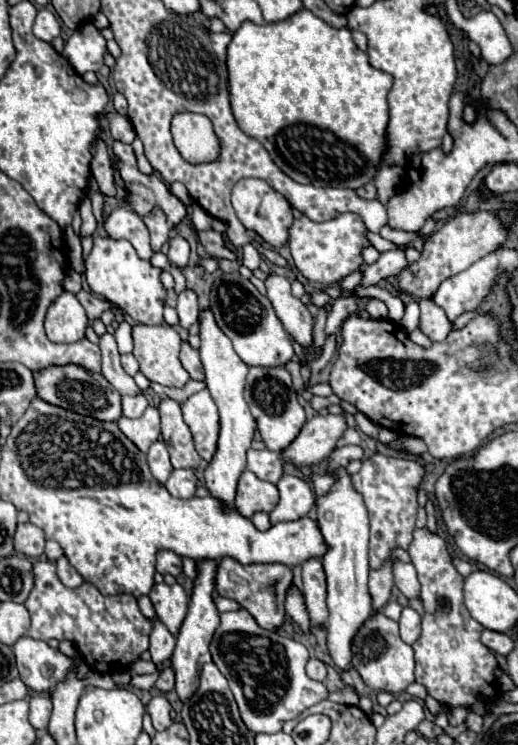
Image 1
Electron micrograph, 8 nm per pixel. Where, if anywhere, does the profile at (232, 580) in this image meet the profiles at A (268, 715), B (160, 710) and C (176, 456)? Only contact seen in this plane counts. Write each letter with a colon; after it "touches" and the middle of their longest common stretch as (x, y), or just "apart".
A: touches (257, 622)
B: apart
C: apart

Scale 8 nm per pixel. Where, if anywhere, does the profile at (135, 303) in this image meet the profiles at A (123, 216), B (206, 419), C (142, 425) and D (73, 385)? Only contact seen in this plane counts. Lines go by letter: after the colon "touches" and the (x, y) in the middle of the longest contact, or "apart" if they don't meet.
A: touches (131, 246)
B: apart
C: apart
D: apart

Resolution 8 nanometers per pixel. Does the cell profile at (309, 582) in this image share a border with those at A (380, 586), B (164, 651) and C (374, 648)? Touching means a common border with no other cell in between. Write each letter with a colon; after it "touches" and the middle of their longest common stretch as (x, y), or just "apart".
A: apart
B: apart
C: apart

